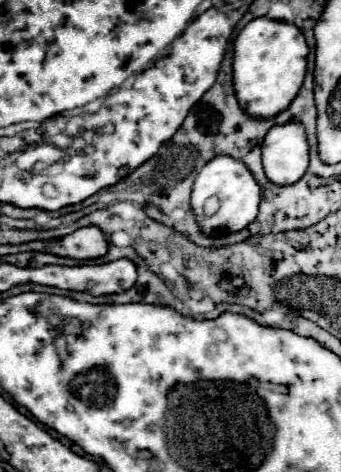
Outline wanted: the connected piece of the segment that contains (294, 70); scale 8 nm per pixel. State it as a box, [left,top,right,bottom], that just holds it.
[233,18,307,120]

